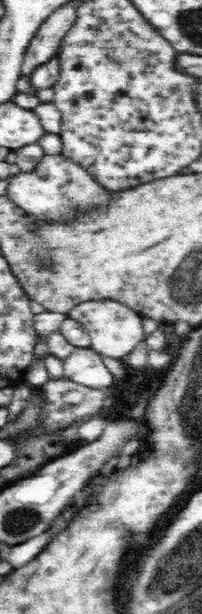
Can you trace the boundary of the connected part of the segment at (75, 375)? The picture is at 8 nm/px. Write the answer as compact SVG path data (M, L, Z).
M91 347L74 348L62 362L64 377L68 381L100 390L106 390L117 383L108 366L102 362L102 357Z

